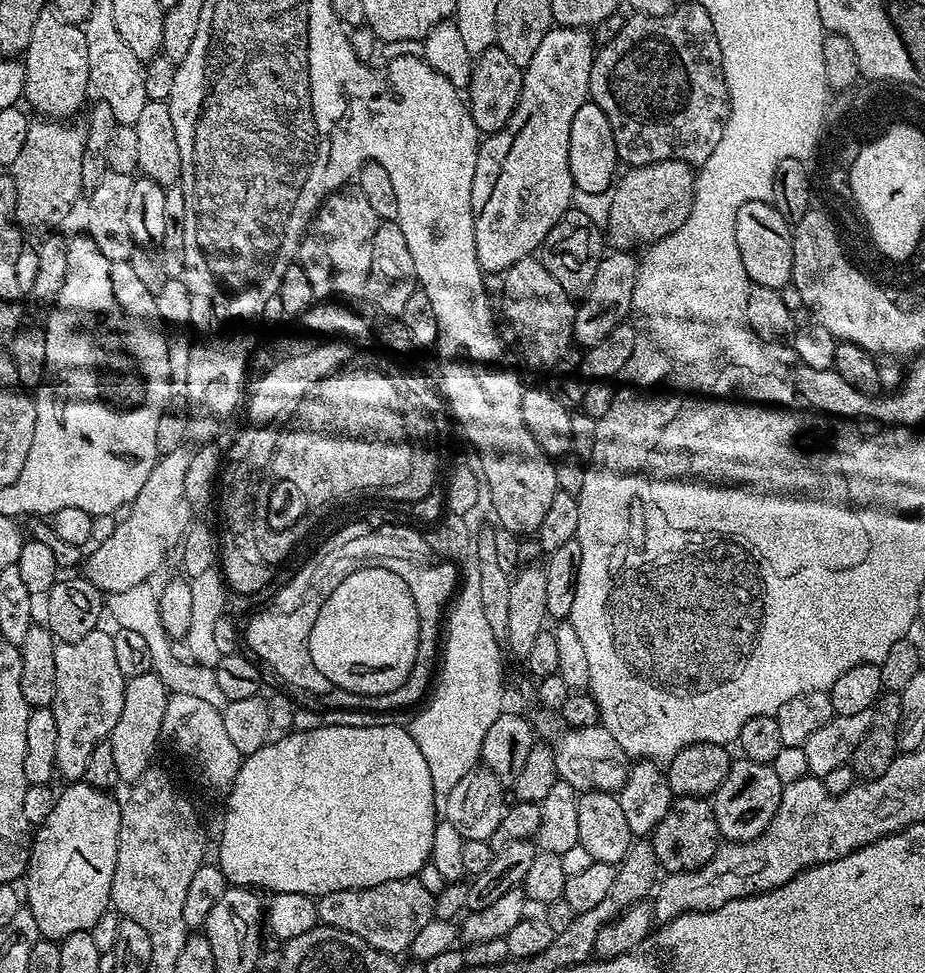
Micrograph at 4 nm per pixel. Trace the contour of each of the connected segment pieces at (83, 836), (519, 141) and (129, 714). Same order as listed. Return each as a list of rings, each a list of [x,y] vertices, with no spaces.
[[[72,782],[67,785],[65,792],[61,791],[54,802],[54,811],[35,829],[32,837],[32,851],[28,854],[28,870],[26,879],[23,881],[23,895],[26,897],[26,907],[34,914],[34,922],[38,922],[38,930],[41,937],[46,940],[62,941],[70,934],[87,932],[102,918],[102,914],[109,911],[110,901],[112,899],[112,883],[114,882],[114,866],[118,858],[118,834],[120,833],[120,805],[119,799],[115,800],[112,794],[109,794],[103,788],[95,788],[83,782]]]
[[[552,27],[546,34],[546,38],[542,38],[538,51],[534,53],[534,58],[530,58],[530,62],[522,70],[524,73],[522,90],[520,91],[518,102],[506,122],[506,126],[502,126],[502,130],[485,135],[481,139],[480,146],[476,149],[474,186],[472,187],[472,213],[476,219],[474,222],[474,246],[478,250],[480,269],[485,274],[492,274],[492,272],[503,274],[507,268],[514,266],[514,262],[533,255],[543,245],[546,234],[550,234],[554,222],[558,222],[558,218],[562,218],[562,214],[573,207],[572,196],[574,189],[572,187],[572,179],[570,178],[570,125],[574,123],[575,112],[583,104],[589,103],[588,87],[590,86],[590,70],[592,69],[593,59],[594,45],[592,43],[591,31],[583,28]]]
[[[150,671],[138,674],[138,678],[127,681],[124,685],[122,714],[118,714],[118,723],[114,725],[107,744],[114,750],[114,762],[118,766],[118,778],[125,785],[135,784],[147,768],[153,767],[152,755],[156,752],[156,743],[161,743],[162,717],[166,715],[166,702],[170,688],[164,684],[159,674]]]

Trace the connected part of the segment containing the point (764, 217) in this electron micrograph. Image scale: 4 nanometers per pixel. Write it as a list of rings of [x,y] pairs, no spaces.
[[[746,202],[736,215],[734,238],[738,238],[738,254],[742,254],[742,266],[746,266],[749,281],[755,286],[785,288],[792,282],[792,228],[790,221],[771,202]]]

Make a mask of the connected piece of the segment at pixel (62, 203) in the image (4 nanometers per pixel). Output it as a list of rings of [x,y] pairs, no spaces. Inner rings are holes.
[[[36,118],[26,130],[26,142],[18,158],[10,166],[16,195],[16,215],[21,229],[47,233],[56,230],[72,212],[80,192],[85,191],[82,182],[82,154],[86,146],[87,127],[80,128],[76,122]]]

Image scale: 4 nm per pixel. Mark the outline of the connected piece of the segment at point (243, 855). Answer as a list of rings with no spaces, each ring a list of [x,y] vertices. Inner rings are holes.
[[[395,722],[386,726],[349,727],[349,726],[308,726],[304,731],[294,730],[282,742],[263,744],[254,754],[243,757],[238,770],[238,778],[227,789],[228,809],[224,812],[224,829],[218,832],[221,842],[220,869],[229,885],[237,888],[261,890],[269,888],[269,893],[293,892],[319,898],[334,890],[351,888],[369,888],[382,882],[401,880],[407,876],[420,874],[429,863],[434,842],[434,830],[438,823],[438,797],[434,782],[430,782],[430,770],[426,767],[426,758],[418,750],[411,731]]]

